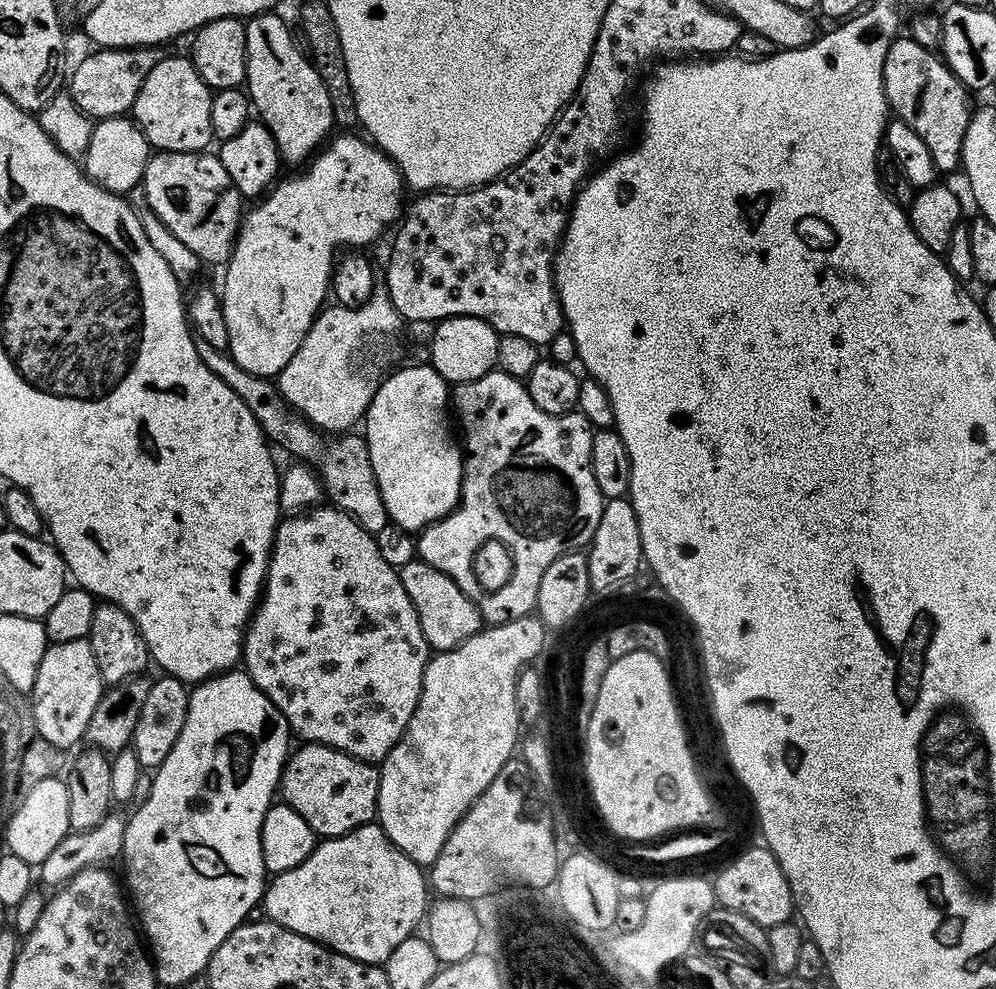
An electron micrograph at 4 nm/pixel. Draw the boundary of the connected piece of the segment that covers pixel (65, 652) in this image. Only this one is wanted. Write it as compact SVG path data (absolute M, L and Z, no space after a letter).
M88 639L49 643L38 666L36 684L31 690L38 735L65 750L71 749L71 744L81 743L90 714L94 714L94 706L98 706L100 695L105 691L106 685L98 674L98 662L94 662L94 650L90 650Z

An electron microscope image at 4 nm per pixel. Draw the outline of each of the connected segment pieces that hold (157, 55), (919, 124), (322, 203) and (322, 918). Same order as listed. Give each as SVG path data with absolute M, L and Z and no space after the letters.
M156 46L138 48L101 48L97 47L76 69L71 69L70 95L78 106L93 121L114 118L131 113L134 102L138 98L138 90L142 90L142 82L146 82L146 74L154 70L154 66L162 59L162 52Z
M901 34L886 50L884 63L884 99L887 107L930 149L937 173L952 172L961 167L966 126L973 109L968 108L969 89L948 69L933 49L918 46L911 35Z
M333 135L331 139L327 141L326 147L323 150L317 151L315 155L311 157L310 163L303 169L303 171L305 170L304 176L292 176L289 180L284 181L281 179L275 186L269 187L263 199L253 203L256 205L254 205L249 212L247 209L247 211L243 213L240 230L236 233L236 245L232 248L232 256L227 260L226 267L223 269L225 272L224 292L222 288L222 303L224 305L224 317L226 318L226 330L228 331L227 351L230 353L233 362L237 363L242 370L246 370L252 375L267 378L279 376L280 371L286 366L286 362L290 362L290 358L294 358L298 346L302 346L306 334L312 329L312 323L316 320L316 316L320 313L320 309L325 303L326 297L329 295L330 285L332 283L332 265L334 263L334 257L337 255L336 248L341 247L340 249L344 250L363 249L365 247L363 244L374 243L388 227L391 229L401 215L402 204L400 208L400 191L405 191L406 185L400 175L400 169L396 167L396 163L392 161L392 157L365 139L363 135L360 135L361 137L335 136L336 135Z
M373 822L344 836L321 839L302 866L275 873L265 887L262 908L268 911L267 919L286 930L294 930L294 934L302 934L358 962L383 965L397 946L419 929L419 924L421 927L429 903L430 884L425 869L395 848L379 823Z

